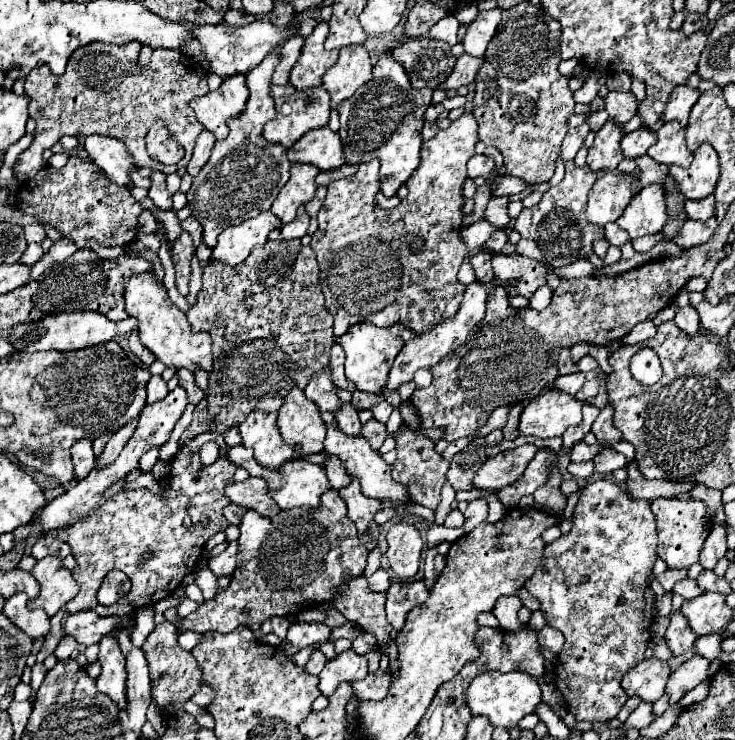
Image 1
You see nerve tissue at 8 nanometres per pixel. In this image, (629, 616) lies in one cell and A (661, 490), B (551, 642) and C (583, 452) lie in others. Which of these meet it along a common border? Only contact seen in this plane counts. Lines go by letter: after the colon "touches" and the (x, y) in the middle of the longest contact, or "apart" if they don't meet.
A: touches (636, 500)
B: touches (561, 634)
C: apart

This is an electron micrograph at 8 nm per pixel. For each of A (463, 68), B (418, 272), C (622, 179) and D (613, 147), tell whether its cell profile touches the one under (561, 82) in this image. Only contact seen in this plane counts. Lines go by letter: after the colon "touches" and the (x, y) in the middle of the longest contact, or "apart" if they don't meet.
A: touches (479, 69)
B: touches (477, 125)
C: apart
D: apart

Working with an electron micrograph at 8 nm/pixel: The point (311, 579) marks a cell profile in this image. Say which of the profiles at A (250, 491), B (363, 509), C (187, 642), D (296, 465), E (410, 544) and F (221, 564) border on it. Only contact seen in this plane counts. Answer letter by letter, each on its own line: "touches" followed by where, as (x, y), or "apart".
A: touches (262, 514)
B: touches (347, 514)
C: touches (192, 630)
D: touches (308, 507)
E: apart
F: touches (236, 558)

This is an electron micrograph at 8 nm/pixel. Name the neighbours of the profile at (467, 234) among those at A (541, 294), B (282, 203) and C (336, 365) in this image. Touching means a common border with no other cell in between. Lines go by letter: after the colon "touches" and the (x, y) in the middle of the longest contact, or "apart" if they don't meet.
A: apart
B: apart
C: apart

